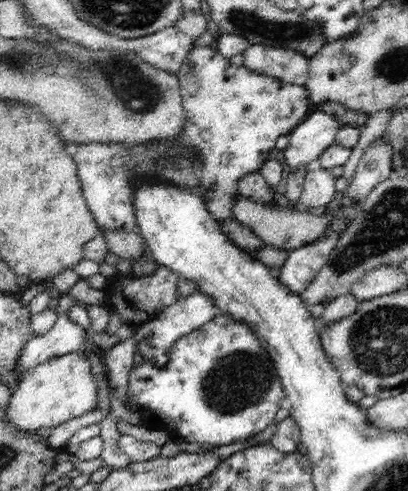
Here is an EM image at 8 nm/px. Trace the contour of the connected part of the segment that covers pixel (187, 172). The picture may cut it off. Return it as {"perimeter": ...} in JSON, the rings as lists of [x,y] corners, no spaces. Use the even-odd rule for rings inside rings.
{"perimeter":[[[193,46],[191,51],[186,55],[183,65],[179,68],[178,78],[180,81],[180,90],[183,99],[183,110],[185,110],[185,119],[187,123],[183,125],[183,131],[177,139],[173,141],[153,141],[153,143],[147,143],[147,145],[135,145],[135,147],[126,147],[123,143],[89,143],[81,144],[79,149],[75,151],[73,155],[73,161],[77,165],[77,177],[79,177],[79,183],[81,183],[82,194],[85,198],[85,203],[88,205],[88,210],[92,213],[92,217],[98,225],[99,232],[129,232],[137,230],[137,216],[135,216],[135,208],[133,208],[133,187],[141,186],[146,182],[153,182],[157,184],[167,184],[167,186],[177,186],[186,189],[187,191],[193,191],[200,194],[200,197],[205,202],[207,211],[219,222],[223,219],[233,218],[233,201],[235,197],[240,195],[237,186],[239,181],[247,175],[260,172],[260,168],[270,159],[269,155],[276,148],[276,143],[279,137],[282,135],[290,135],[313,111],[310,100],[305,93],[305,88],[299,84],[285,83],[281,80],[257,73],[250,70],[247,66],[234,66],[227,58],[223,58],[219,52],[214,51],[210,46]]]}

